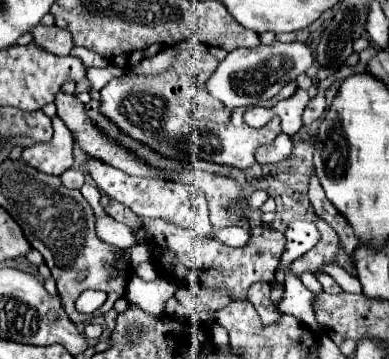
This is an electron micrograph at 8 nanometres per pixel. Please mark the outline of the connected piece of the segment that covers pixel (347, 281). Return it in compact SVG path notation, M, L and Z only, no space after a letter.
M327 264L323 266L323 272L333 277L343 291L363 294L362 286L358 278L351 276L344 268L337 264Z

